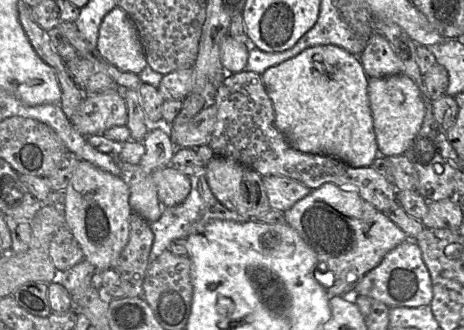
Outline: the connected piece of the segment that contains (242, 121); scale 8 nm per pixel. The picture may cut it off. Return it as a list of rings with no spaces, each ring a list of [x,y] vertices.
[[[244,70],[227,77],[215,96],[217,121],[209,146],[215,156],[234,160],[262,177],[280,175],[292,178],[311,190],[325,183],[355,189],[359,196],[377,210],[387,211],[397,201],[397,190],[372,166],[354,168],[330,156],[302,153],[292,148],[276,126],[272,101],[261,75]]]

